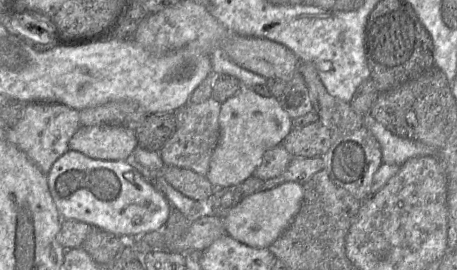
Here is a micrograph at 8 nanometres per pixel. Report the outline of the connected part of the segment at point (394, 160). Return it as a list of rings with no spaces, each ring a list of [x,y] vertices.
[[[365,117],[363,125],[379,142],[383,163],[402,165],[410,158],[436,155],[434,148],[418,141],[399,137],[372,117]]]

